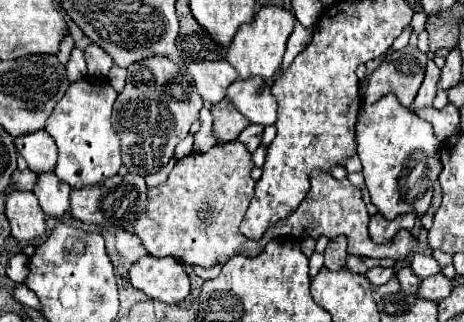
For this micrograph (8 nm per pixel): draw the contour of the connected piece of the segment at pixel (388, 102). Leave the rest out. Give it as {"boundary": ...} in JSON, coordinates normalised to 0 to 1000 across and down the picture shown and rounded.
{"boundary":[[[834,292],[813,323],[778,329],[769,466],[800,627],[830,683],[881,658],[894,658],[903,677],[920,665],[933,621],[933,571],[950,534],[946,441],[925,379],[864,329],[847,292]]]}

